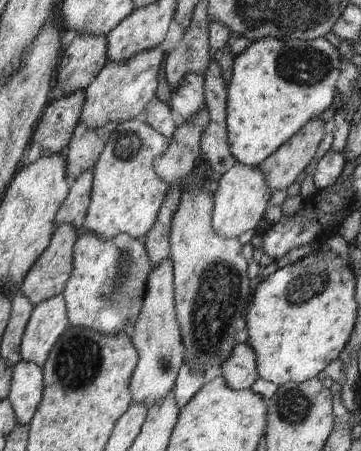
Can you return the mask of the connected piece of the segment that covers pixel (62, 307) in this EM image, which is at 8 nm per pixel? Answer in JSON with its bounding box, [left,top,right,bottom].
[20,294,69,367]

